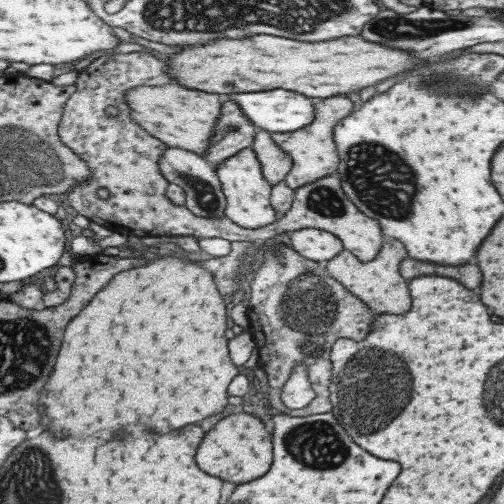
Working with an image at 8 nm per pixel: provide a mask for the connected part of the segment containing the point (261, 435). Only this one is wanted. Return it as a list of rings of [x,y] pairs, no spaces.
[[[237,410],[221,420],[201,444],[197,452],[197,462],[207,474],[217,474],[225,478],[225,482],[245,484],[265,476],[271,470],[274,461],[274,440],[267,430],[267,423],[255,414],[238,412]]]

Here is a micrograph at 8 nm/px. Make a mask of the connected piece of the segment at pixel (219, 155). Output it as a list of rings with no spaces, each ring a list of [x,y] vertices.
[[[229,100],[224,103],[220,122],[217,124],[216,133],[213,134],[211,150],[203,157],[221,164],[221,160],[223,162],[223,159],[227,160],[241,150],[251,147],[260,130],[245,115],[239,103]]]

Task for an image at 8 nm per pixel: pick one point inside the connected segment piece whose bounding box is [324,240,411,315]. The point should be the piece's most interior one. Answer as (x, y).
(378, 281)

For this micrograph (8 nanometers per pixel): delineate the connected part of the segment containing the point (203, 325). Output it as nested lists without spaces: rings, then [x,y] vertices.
[[[175,252],[170,256],[158,258],[150,261],[147,266],[141,268],[133,268],[125,272],[121,272],[113,278],[111,282],[100,293],[97,293],[93,300],[79,313],[76,318],[68,325],[65,342],[63,348],[60,349],[59,360],[57,366],[49,378],[49,382],[45,384],[45,394],[41,394],[43,404],[43,418],[47,414],[47,418],[51,418],[51,426],[49,432],[69,432],[73,436],[91,436],[103,430],[125,430],[131,424],[147,424],[153,432],[173,432],[179,430],[187,424],[197,424],[203,422],[205,418],[211,418],[219,412],[223,412],[229,404],[228,389],[233,383],[236,376],[239,376],[239,367],[231,360],[229,356],[229,338],[227,334],[227,297],[221,294],[220,287],[217,286],[215,276],[211,270],[207,270],[201,262],[193,262],[183,256],[183,252]]]

